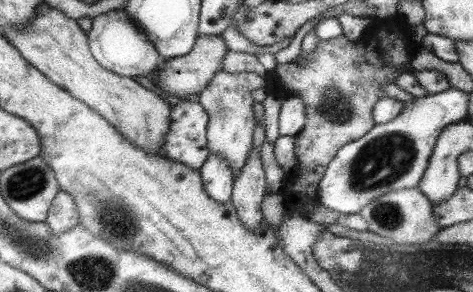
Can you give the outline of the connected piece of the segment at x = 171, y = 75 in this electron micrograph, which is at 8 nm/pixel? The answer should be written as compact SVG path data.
M198 36L189 53L183 57L172 58L159 63L156 71L154 71L157 73L157 81L154 81L154 85L161 89L164 94L174 95L179 99L184 99L187 95L198 95L205 89L207 81L210 81L211 77L222 68L222 60L224 60L226 53L226 45L220 36Z

